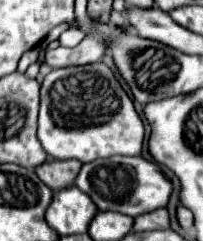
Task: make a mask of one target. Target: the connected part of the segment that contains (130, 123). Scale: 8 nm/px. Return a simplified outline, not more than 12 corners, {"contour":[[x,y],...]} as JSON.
{"contour":[[104,64],[40,88],[38,140],[56,160],[140,156],[144,126]]}

